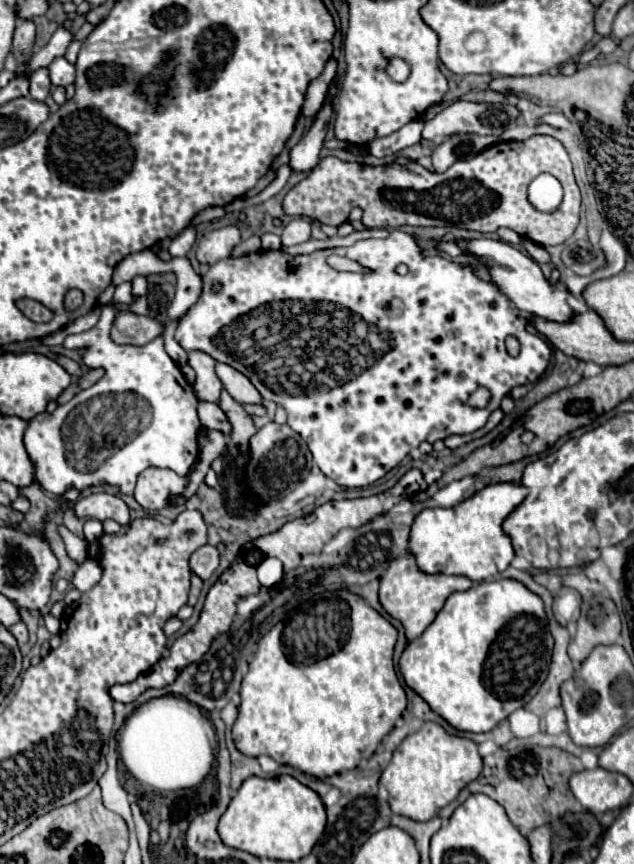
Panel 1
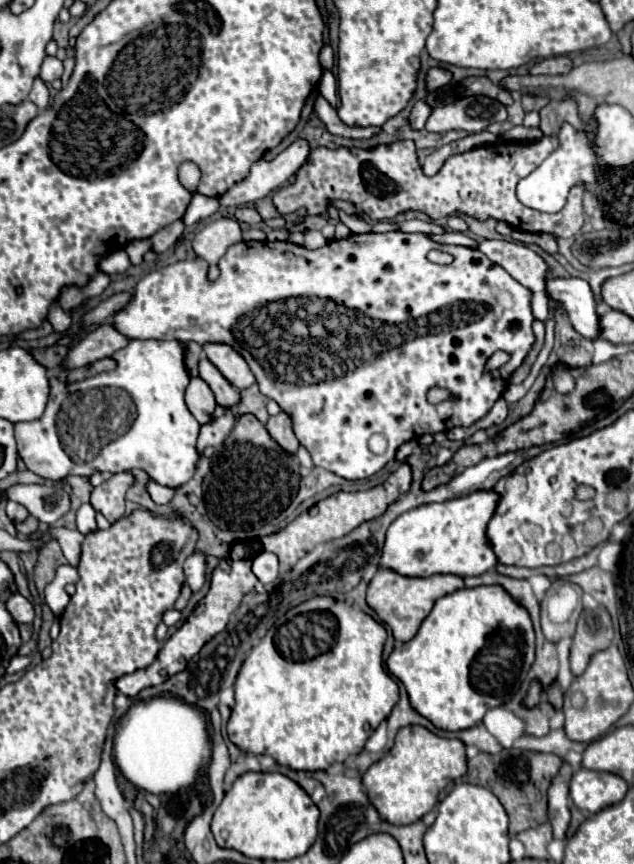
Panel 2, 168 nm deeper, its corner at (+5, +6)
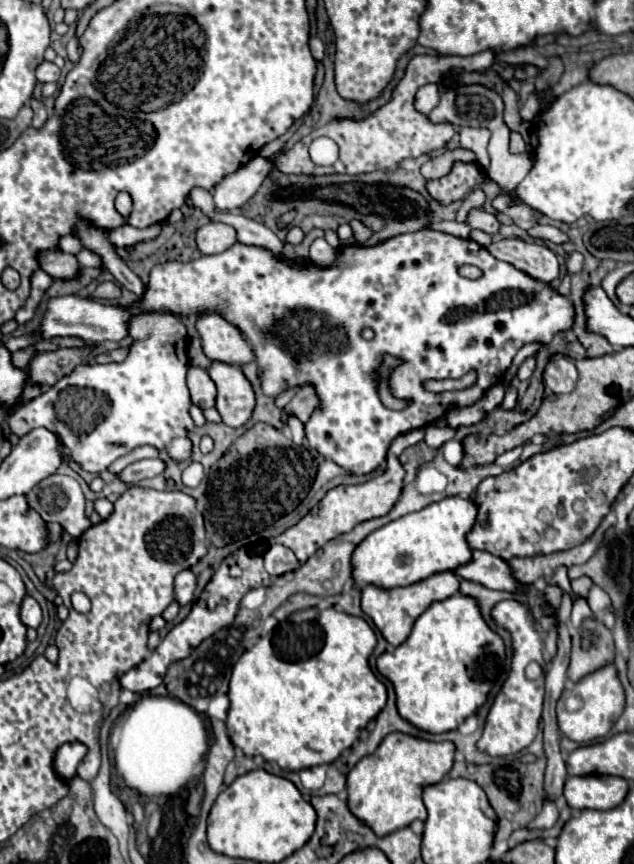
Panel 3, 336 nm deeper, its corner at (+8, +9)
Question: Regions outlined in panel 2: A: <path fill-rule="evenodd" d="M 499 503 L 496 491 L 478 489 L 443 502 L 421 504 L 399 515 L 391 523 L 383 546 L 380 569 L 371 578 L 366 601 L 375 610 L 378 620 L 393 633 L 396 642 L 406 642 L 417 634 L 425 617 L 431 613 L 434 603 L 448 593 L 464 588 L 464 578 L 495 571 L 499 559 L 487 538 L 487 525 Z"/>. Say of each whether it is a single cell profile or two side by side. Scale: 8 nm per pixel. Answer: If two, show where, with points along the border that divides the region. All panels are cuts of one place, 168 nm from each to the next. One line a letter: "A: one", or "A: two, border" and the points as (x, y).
A: two, border (380, 568), (391, 568), (405, 576), (452, 573), (463, 578)

